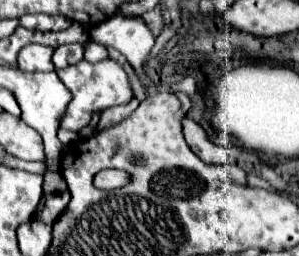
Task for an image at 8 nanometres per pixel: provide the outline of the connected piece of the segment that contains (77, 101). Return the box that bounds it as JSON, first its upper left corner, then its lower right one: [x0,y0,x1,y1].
[57,59,135,131]

